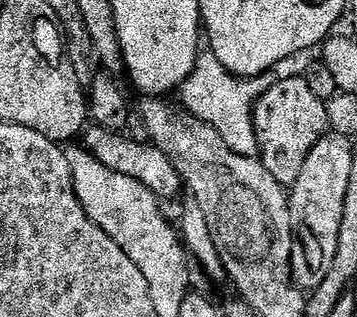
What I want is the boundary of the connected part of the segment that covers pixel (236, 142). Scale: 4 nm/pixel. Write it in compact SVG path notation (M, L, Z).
M202 53L195 60L190 76L182 82L180 103L191 115L216 129L228 149L238 155L254 157L258 155L258 142L254 137L252 108L267 86L267 80L263 76L232 75L213 53Z

